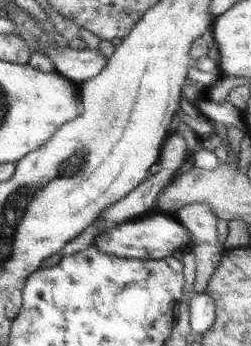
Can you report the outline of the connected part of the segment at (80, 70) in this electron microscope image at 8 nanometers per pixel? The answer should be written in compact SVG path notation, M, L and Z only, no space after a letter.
M41 42L29 43L33 51L40 51L51 59L54 70L77 84L97 76L109 58L95 49L73 49L61 44L42 48Z

